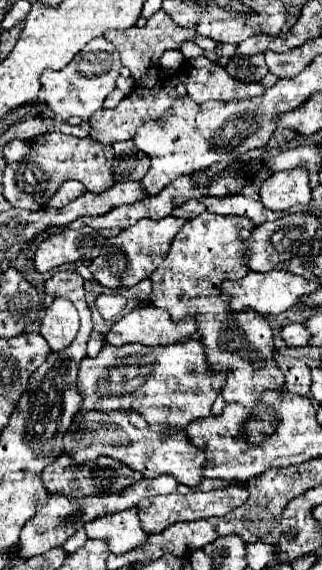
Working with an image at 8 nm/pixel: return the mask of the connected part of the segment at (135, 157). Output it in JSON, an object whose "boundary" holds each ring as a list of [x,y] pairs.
{"boundary":[[[116,142],[114,144],[116,156],[114,162],[118,166],[118,172],[126,172],[130,170],[132,174],[114,174],[114,180],[138,180],[142,182],[142,178],[146,176],[148,168],[150,168],[150,158],[142,152],[138,152],[134,148],[134,142]]]}

